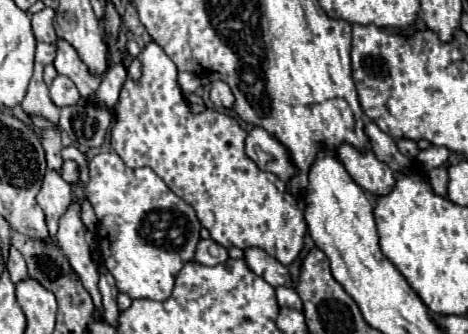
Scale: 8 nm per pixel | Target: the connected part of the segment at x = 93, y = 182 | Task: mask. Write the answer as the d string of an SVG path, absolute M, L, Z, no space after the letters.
M116 151L94 155L90 161L90 181L76 183L72 195L94 207L98 217L96 243L104 267L116 279L116 287L132 299L166 301L176 273L192 261L200 241L200 221L194 209L176 197L150 167L130 169Z

